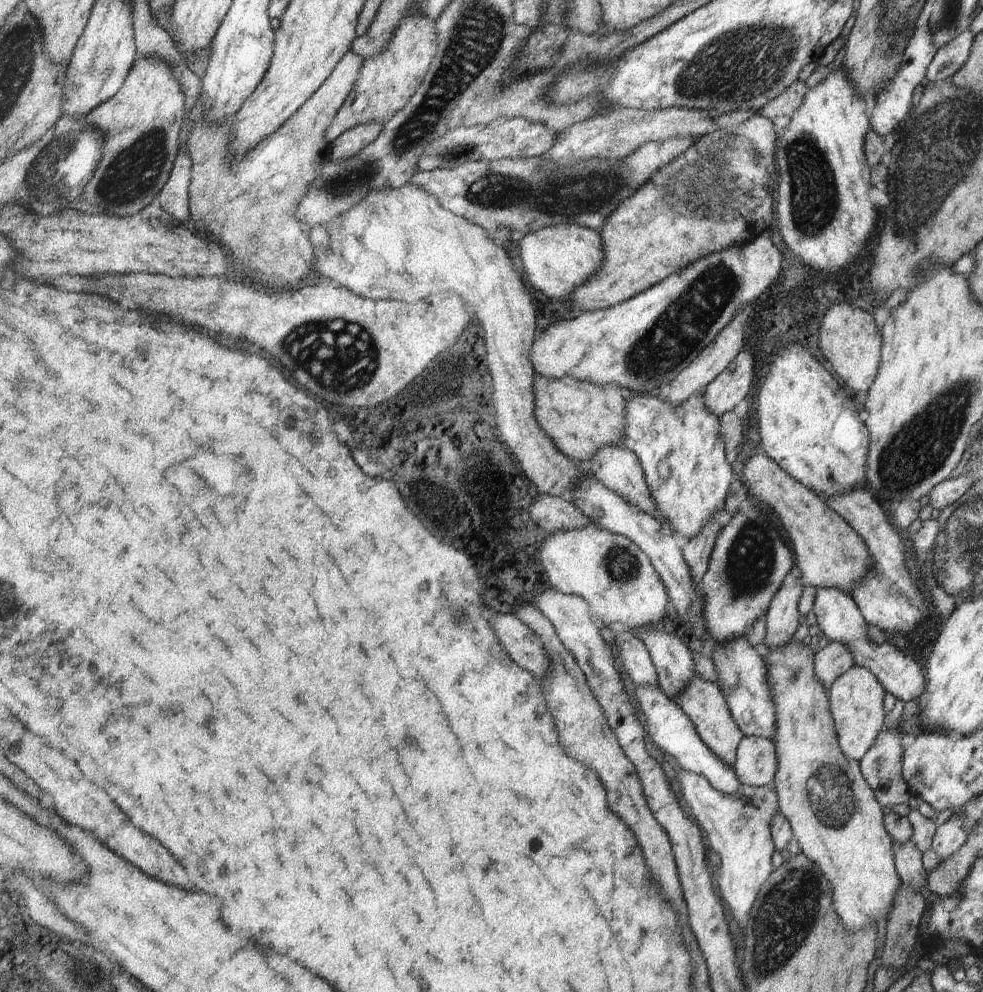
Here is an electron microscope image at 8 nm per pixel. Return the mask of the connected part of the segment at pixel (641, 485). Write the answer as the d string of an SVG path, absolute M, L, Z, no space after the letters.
M609 444L606 445L601 450L597 450L597 454L593 456L591 462L587 465L587 471L597 476L609 490L621 494L627 502L635 504L639 510L659 518L659 520L666 521L661 510L657 508L657 503L655 498L651 496L651 490L646 482L646 477L644 474L644 469L642 468L640 459L633 450L629 450L623 444Z

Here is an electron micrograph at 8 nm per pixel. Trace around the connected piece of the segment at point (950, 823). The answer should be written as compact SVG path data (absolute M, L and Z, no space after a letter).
M955 817L937 826L931 840L931 850L941 860L951 854L955 854L966 840L966 832L963 830L962 817Z

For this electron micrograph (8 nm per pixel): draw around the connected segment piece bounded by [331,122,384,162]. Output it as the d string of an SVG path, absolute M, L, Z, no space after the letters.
M371 122L371 124L359 124L345 132L332 144L333 162L349 160L351 156L357 156L365 146L373 144L375 138L383 132L384 122Z

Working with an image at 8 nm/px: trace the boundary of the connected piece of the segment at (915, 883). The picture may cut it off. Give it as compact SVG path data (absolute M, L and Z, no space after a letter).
M910 840L905 844L893 843L893 846L893 864L899 881L917 893L920 885L927 884L927 873L922 868L921 855Z

